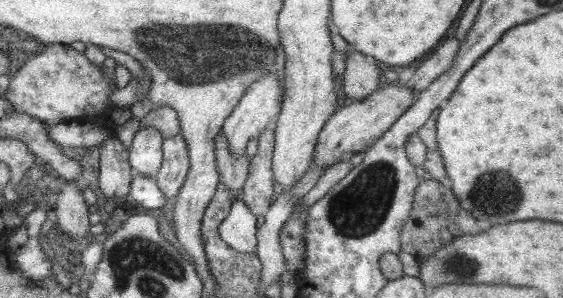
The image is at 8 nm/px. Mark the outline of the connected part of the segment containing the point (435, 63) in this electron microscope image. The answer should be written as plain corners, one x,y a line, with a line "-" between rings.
454,35
434,49
433,55
414,70
414,75
406,83
407,88
412,87
412,90
416,92
425,90
436,78
447,72
453,64
454,56
460,49
460,44

